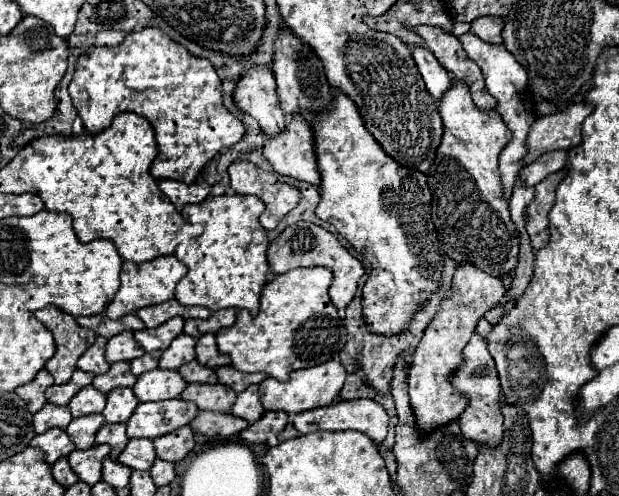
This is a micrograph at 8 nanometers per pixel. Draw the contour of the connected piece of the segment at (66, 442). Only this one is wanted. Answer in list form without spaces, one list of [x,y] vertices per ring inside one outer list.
[[[52,429],[52,431],[36,435],[32,439],[30,447],[40,449],[44,453],[44,459],[46,459],[48,465],[52,465],[54,461],[58,461],[60,457],[68,457],[76,449],[74,443],[64,433],[64,429]]]

